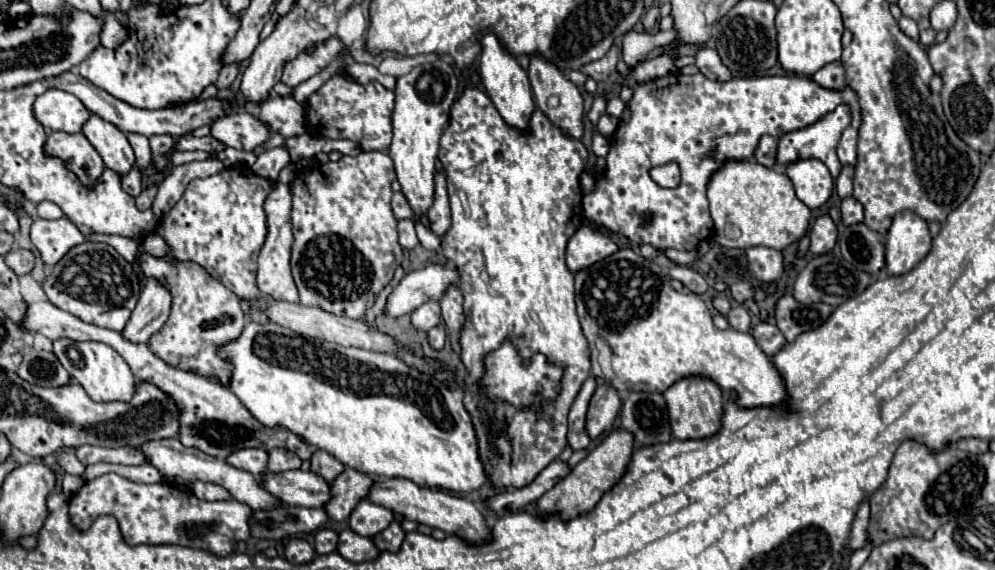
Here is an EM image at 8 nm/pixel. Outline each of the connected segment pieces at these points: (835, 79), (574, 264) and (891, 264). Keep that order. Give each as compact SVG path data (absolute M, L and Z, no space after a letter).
M833 61L831 65L825 65L811 77L815 83L819 83L825 89L843 89L845 87L845 69L841 61Z
M583 219L579 229L573 233L573 237L567 243L567 267L573 273L577 273L579 269L585 269L605 259L617 249L619 247L611 241L609 235L595 229L587 219Z
M911 211L895 215L885 243L887 275L909 273L931 249L927 221Z

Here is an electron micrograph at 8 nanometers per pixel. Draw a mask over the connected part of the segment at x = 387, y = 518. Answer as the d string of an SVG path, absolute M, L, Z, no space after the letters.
M361 499L349 515L349 527L365 537L373 537L393 521L393 513L383 505L375 505L369 499Z

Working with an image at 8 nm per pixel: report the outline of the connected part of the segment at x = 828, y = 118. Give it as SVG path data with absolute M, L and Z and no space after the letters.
M837 105L831 113L823 115L819 121L815 121L813 125L807 125L803 129L797 129L797 131L791 131L791 133L785 133L781 139L779 139L779 151L777 151L777 161L781 165L787 165L791 161L797 161L797 159L809 159L809 157L815 157L815 159L821 159L827 169L831 171L833 179L839 175L841 171L841 163L837 159L837 143L839 143L839 137L843 133L843 129L851 123L851 109L849 105Z

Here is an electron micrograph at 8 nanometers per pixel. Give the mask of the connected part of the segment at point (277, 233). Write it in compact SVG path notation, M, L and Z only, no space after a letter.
M275 183L273 191L267 195L267 201L263 205L267 215L267 237L259 251L259 271L257 271L257 287L263 295L271 297L273 301L289 301L299 303L297 287L291 277L291 245L293 245L293 233L291 233L291 189L289 185Z

